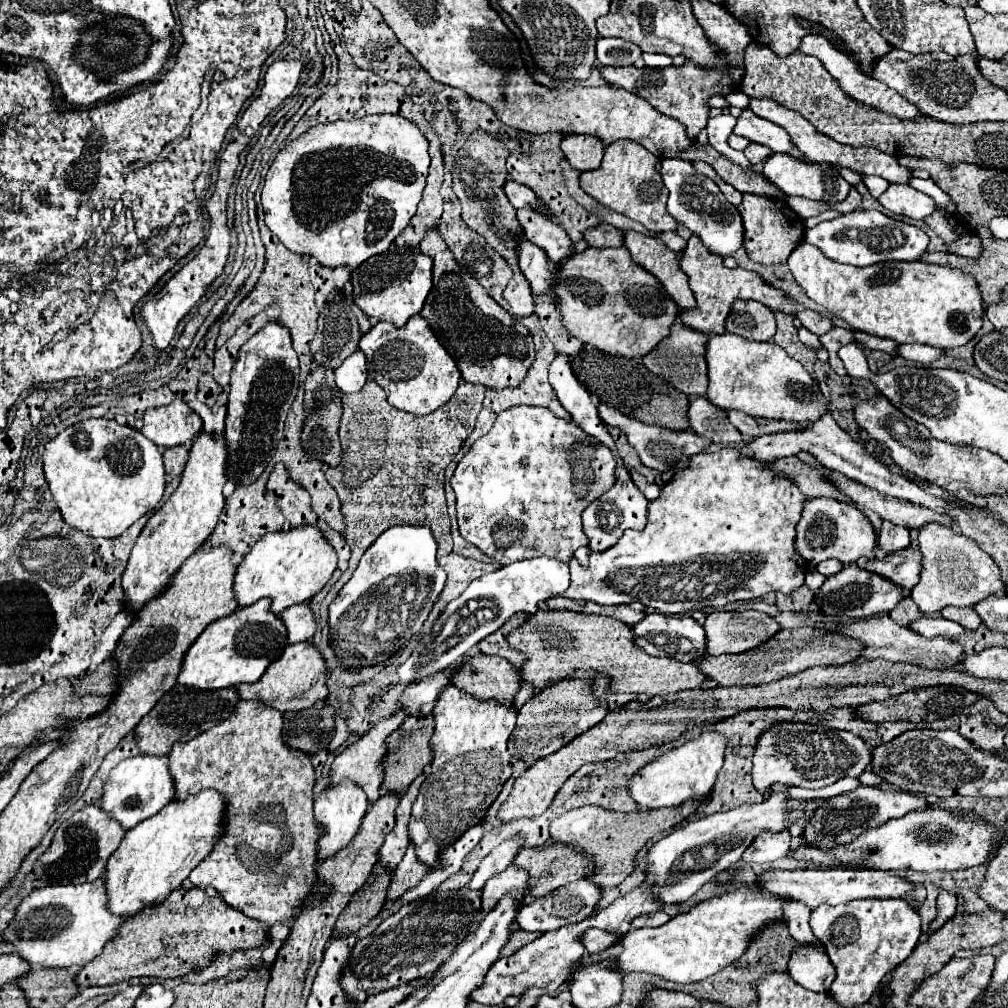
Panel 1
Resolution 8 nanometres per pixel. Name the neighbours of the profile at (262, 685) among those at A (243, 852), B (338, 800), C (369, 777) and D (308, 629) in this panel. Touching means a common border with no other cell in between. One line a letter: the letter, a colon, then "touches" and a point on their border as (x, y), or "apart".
A: touches (264, 703)
B: apart
C: apart
D: touches (299, 642)

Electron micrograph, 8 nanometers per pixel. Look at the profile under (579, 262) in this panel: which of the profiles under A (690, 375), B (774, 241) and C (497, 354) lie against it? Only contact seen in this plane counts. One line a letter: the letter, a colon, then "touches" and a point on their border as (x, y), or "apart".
A: touches (661, 340)
B: apart
C: apart

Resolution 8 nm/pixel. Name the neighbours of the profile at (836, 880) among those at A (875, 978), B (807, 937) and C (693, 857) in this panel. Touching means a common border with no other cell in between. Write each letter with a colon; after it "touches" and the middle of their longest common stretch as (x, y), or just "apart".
A: touches (858, 899)
B: touches (803, 903)
C: apart

